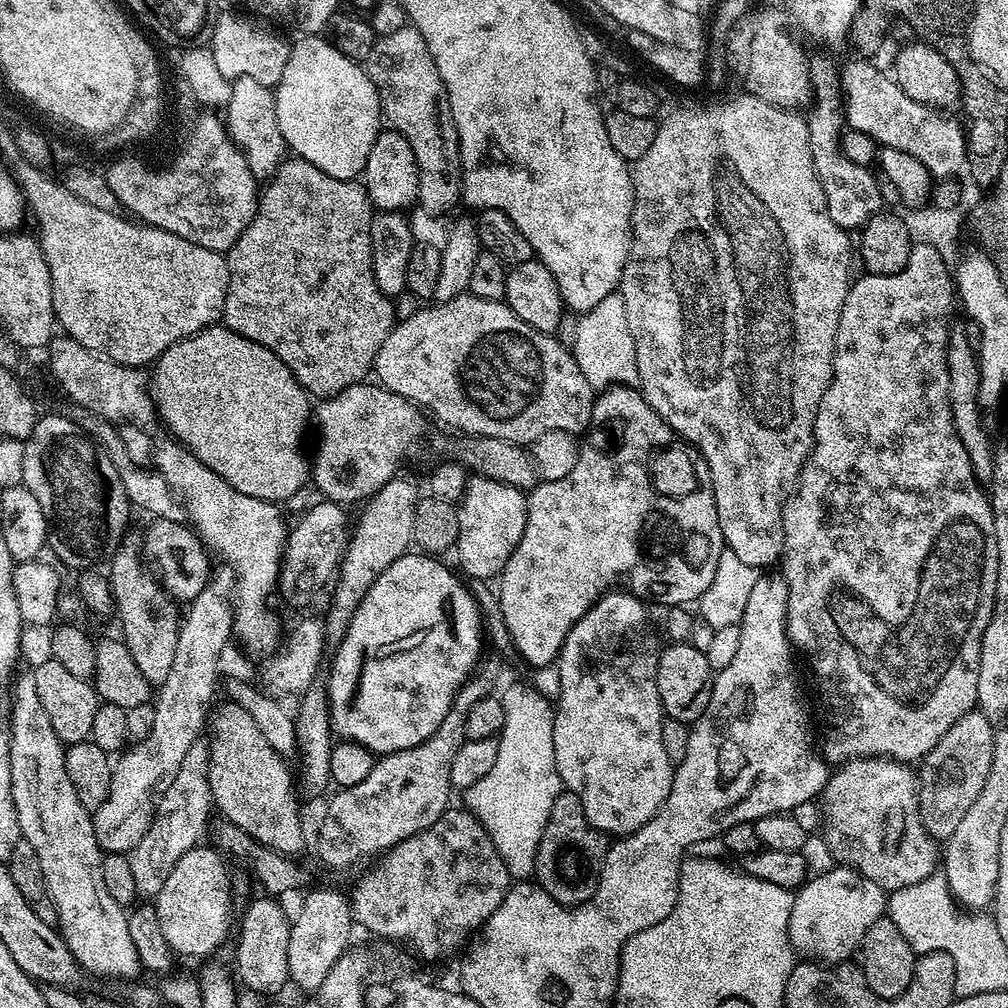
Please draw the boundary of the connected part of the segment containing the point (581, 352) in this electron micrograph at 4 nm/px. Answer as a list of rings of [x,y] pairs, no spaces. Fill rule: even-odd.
[[[619,291],[612,292],[594,310],[583,313],[578,320],[577,338],[570,350],[575,356],[582,374],[586,374],[586,382],[590,382],[593,390],[611,388],[614,384],[635,385],[638,381],[638,362],[634,354],[634,338],[630,338],[630,325],[626,322],[626,306],[622,302]]]

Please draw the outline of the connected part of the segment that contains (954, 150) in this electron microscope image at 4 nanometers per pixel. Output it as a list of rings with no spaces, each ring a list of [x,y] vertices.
[[[855,59],[845,66],[844,72],[842,68],[842,111],[847,127],[866,134],[877,145],[918,158],[934,178],[955,177],[956,171],[966,164],[965,129],[961,121],[947,111],[914,102],[889,73],[887,76],[882,69],[875,68],[871,59]]]

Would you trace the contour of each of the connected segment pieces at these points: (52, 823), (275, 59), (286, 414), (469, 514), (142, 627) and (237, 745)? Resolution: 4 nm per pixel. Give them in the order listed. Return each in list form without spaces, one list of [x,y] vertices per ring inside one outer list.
[[[21,671],[15,677],[16,685],[12,688],[12,724],[10,723],[10,774],[12,775],[12,797],[18,814],[18,826],[23,840],[30,842],[34,850],[38,850],[38,862],[42,866],[44,881],[48,887],[50,898],[56,904],[56,924],[66,946],[72,956],[79,962],[81,969],[87,973],[97,972],[100,976],[113,976],[116,980],[132,982],[142,972],[138,952],[134,941],[130,938],[128,925],[129,913],[121,904],[114,902],[106,890],[106,882],[102,882],[102,849],[96,843],[93,817],[78,802],[78,794],[74,790],[74,782],[66,774],[64,749],[66,745],[54,734],[54,726],[50,726],[50,717],[38,698],[38,686],[34,686],[31,671]]]
[[[221,11],[212,25],[210,47],[218,70],[230,81],[254,78],[254,82],[274,86],[282,78],[282,70],[286,70],[289,41],[284,41],[275,27],[265,26],[251,15],[227,11]]]
[[[217,322],[190,338],[174,342],[174,346],[154,361],[152,370],[150,391],[158,420],[207,468],[238,490],[238,494],[285,502],[304,483],[309,483],[310,460],[304,457],[304,431],[310,428],[310,396],[278,354]]]
[[[472,474],[468,477],[464,497],[458,501],[456,513],[458,538],[454,557],[460,563],[459,571],[465,577],[486,581],[499,577],[526,530],[528,501],[525,493],[509,484]]]
[[[131,538],[125,539],[116,549],[108,566],[106,579],[112,590],[115,615],[120,615],[124,644],[146,680],[158,686],[166,682],[166,674],[170,674],[174,667],[174,650],[178,646],[182,619],[181,605],[164,589],[155,571],[146,563],[141,545],[139,548]]]
[[[228,702],[224,709],[216,716],[216,721],[211,721],[210,728],[213,728],[212,736],[210,735],[210,770],[208,771],[208,777],[210,778],[210,794],[212,795],[212,802],[217,813],[223,819],[228,820],[234,826],[246,833],[247,836],[251,836],[253,840],[257,840],[259,844],[263,844],[265,848],[270,848],[274,852],[281,854],[296,854],[292,852],[300,852],[304,848],[304,824],[300,821],[300,804],[296,801],[296,792],[292,789],[292,776],[288,773],[285,757],[280,756],[275,752],[273,746],[270,746],[269,742],[266,742],[265,735],[258,730],[257,723],[249,713],[233,702]]]

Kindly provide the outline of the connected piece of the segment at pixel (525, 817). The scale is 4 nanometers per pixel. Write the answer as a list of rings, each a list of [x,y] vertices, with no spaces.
[[[516,682],[508,685],[499,693],[504,704],[504,725],[498,737],[498,762],[490,769],[486,778],[478,778],[474,786],[463,793],[463,803],[469,812],[480,819],[482,826],[490,834],[502,862],[506,862],[509,877],[528,878],[535,873],[538,842],[544,833],[544,827],[550,814],[550,806],[554,806],[554,798],[562,791],[560,775],[554,762],[554,711],[553,701],[540,694],[536,689]]]

